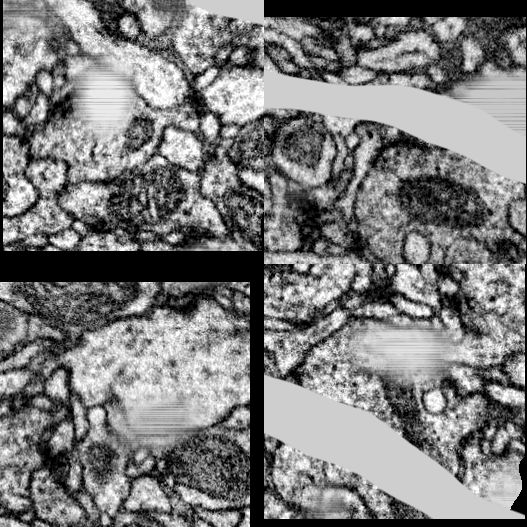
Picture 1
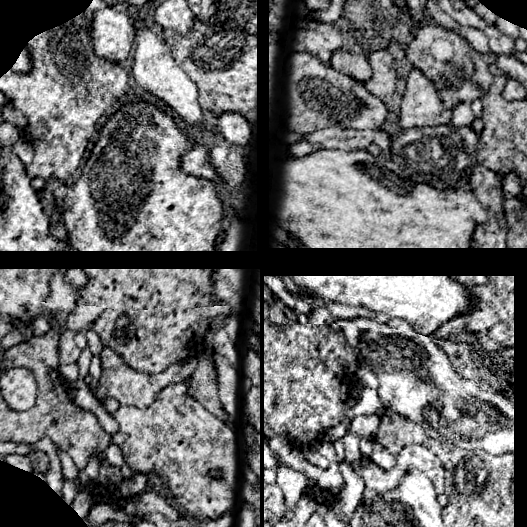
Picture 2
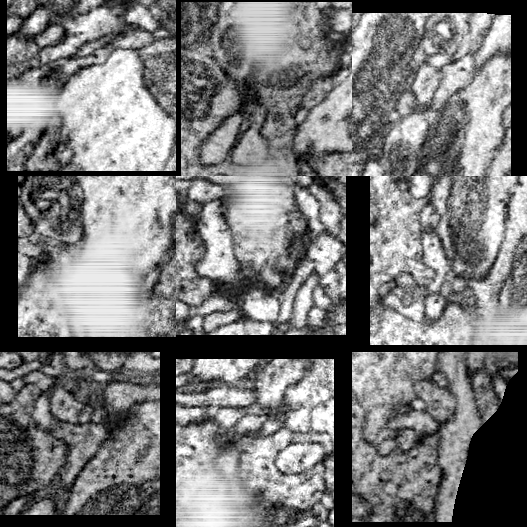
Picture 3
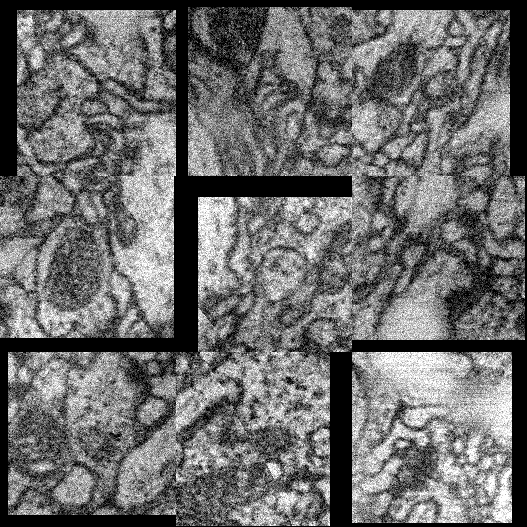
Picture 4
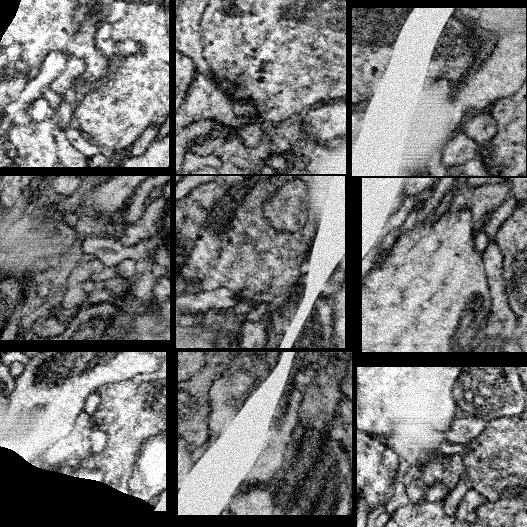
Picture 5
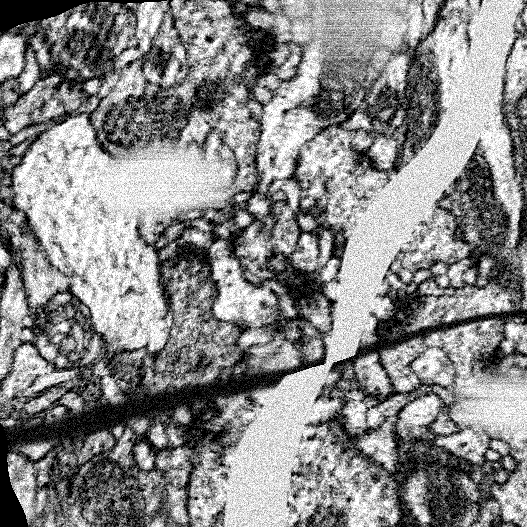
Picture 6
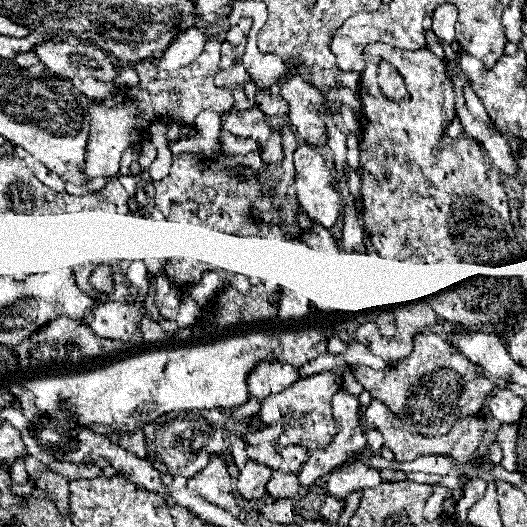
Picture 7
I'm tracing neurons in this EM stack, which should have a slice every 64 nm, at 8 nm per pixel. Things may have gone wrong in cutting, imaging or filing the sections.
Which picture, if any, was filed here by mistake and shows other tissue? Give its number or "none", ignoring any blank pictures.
none

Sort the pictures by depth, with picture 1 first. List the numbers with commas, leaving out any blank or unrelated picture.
1, 4, 5, 2, 7, 3, 6

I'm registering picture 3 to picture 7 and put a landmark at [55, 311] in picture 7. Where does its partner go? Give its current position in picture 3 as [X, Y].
[232, 98]

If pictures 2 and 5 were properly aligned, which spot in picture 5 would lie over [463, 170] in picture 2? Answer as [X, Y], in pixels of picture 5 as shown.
[480, 405]

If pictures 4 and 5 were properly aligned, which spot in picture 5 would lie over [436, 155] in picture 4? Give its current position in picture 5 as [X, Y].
[68, 256]

